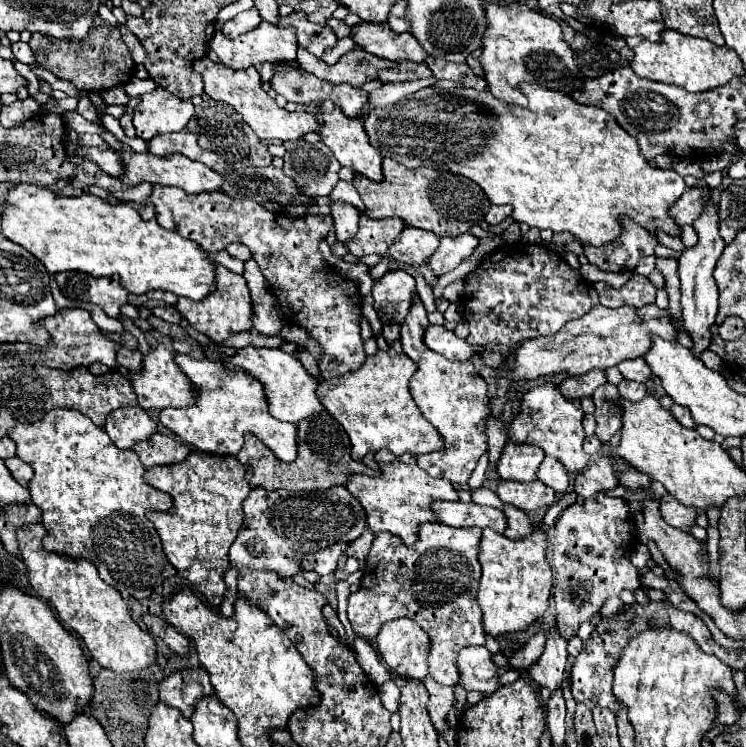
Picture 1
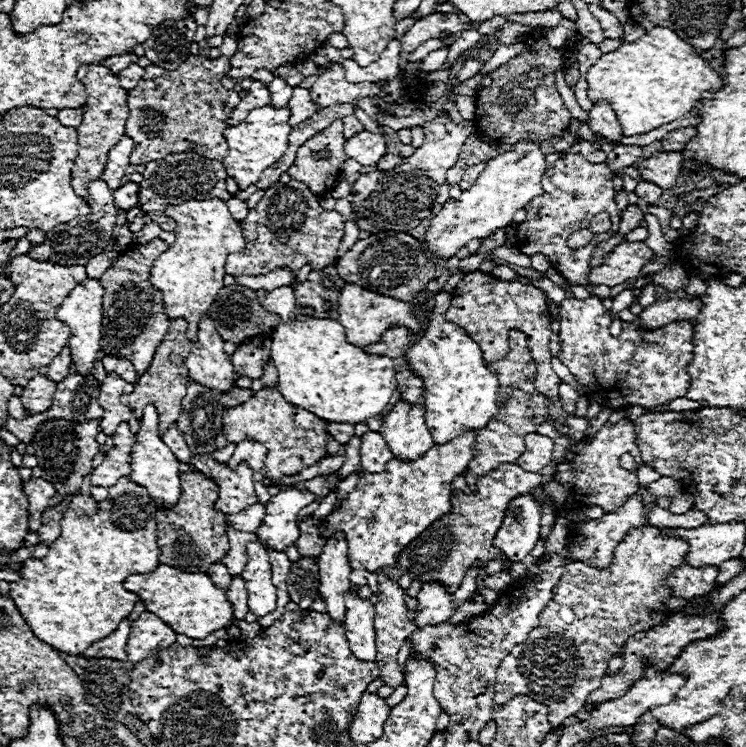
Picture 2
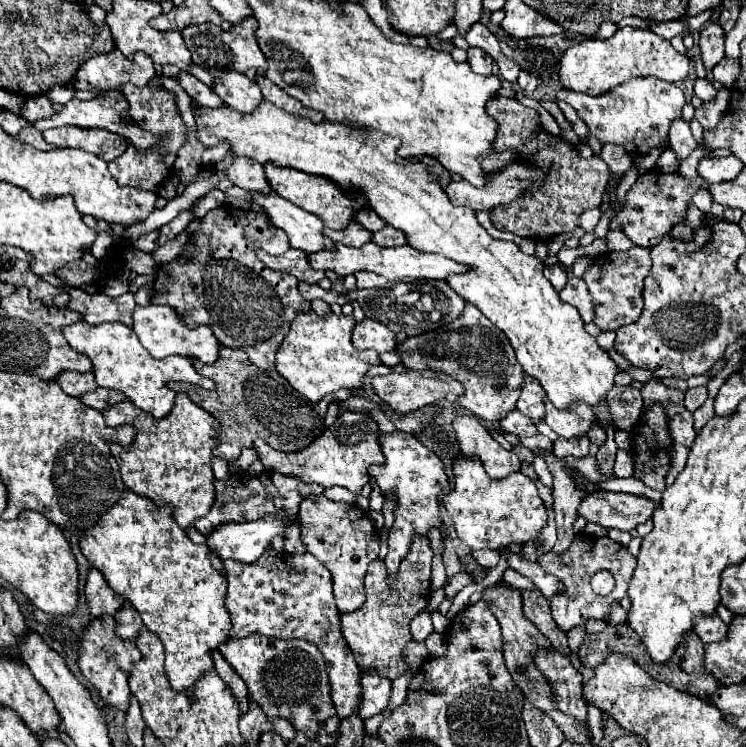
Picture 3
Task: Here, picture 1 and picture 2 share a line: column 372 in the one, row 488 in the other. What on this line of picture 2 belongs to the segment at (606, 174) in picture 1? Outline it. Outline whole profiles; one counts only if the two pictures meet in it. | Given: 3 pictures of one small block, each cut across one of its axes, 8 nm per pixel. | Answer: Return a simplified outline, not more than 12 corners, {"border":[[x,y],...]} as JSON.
{"border":[[128,476],[72,498],[62,534],[10,596],[36,638],[76,656],[160,564],[158,508]]}

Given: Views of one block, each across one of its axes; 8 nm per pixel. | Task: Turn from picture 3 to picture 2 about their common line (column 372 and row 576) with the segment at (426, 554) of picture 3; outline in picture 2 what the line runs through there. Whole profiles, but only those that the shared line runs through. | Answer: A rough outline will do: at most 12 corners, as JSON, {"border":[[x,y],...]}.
{"border":[[644,524],[608,568],[568,564],[496,676],[552,728],[664,614],[686,540]]}

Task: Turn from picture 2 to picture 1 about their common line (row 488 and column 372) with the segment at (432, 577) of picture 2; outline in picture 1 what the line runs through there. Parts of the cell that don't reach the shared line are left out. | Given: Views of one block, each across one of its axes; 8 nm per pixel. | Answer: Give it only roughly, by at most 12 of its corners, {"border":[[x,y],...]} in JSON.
{"border":[[378,450],[378,476],[354,474],[346,488],[368,528],[406,546],[434,522],[430,502],[458,500],[408,452]]}

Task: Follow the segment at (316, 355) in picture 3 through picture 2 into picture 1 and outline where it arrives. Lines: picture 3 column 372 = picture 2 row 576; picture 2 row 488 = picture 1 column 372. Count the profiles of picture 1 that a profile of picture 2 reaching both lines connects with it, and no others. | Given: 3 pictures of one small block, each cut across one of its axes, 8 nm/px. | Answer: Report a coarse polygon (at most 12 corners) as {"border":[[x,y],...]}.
{"border":[[392,348],[322,380],[318,400],[354,460],[442,450]]}

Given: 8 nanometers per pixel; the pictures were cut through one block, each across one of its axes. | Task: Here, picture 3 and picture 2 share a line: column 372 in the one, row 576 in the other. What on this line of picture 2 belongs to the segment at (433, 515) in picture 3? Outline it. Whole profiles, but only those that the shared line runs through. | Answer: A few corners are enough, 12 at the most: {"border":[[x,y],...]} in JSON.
{"border":[[474,564],[456,592],[426,582],[416,596],[414,624],[446,622],[474,596],[484,564]]}

